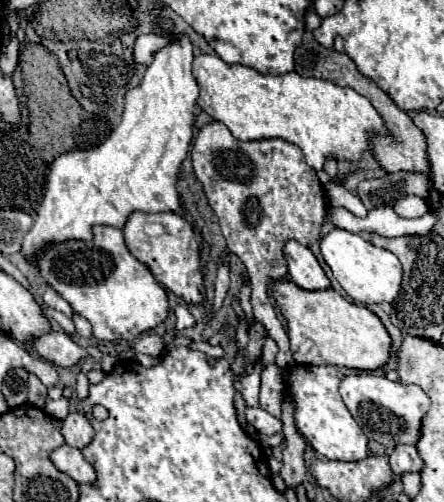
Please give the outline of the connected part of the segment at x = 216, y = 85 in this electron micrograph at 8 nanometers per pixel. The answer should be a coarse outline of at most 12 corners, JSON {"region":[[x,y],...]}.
{"region":[[195,56],[197,106],[321,170],[387,134],[367,98]]}

